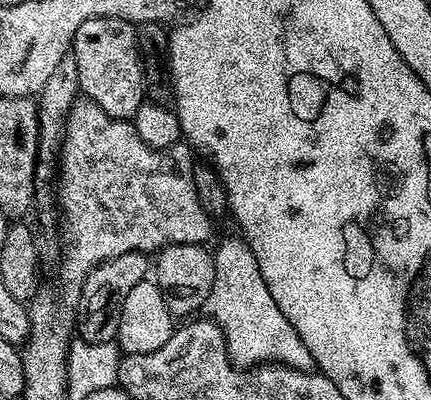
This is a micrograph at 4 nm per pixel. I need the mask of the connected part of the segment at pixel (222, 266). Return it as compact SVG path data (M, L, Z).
M242 238L223 240L219 244L219 249L214 249L213 255L215 257L215 281L209 301L209 309L211 308L209 316L223 332L231 363L240 368L253 368L270 362L285 364L289 368L296 368L302 372L312 371L315 368L315 359L309 354L309 350L305 350L305 342L301 342L289 318L281 314L281 306L273 302L273 294L269 294L269 286L265 286L265 278L261 278L257 258L246 240Z

